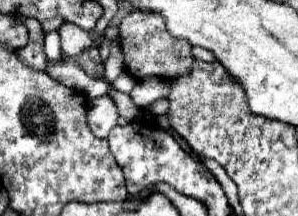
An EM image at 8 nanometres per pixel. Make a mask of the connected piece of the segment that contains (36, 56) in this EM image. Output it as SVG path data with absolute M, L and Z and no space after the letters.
M22 19L24 25L30 31L30 39L26 43L26 47L22 47L18 51L18 55L36 69L44 69L46 67L46 53L44 53L44 31L40 27L40 23L36 19Z

